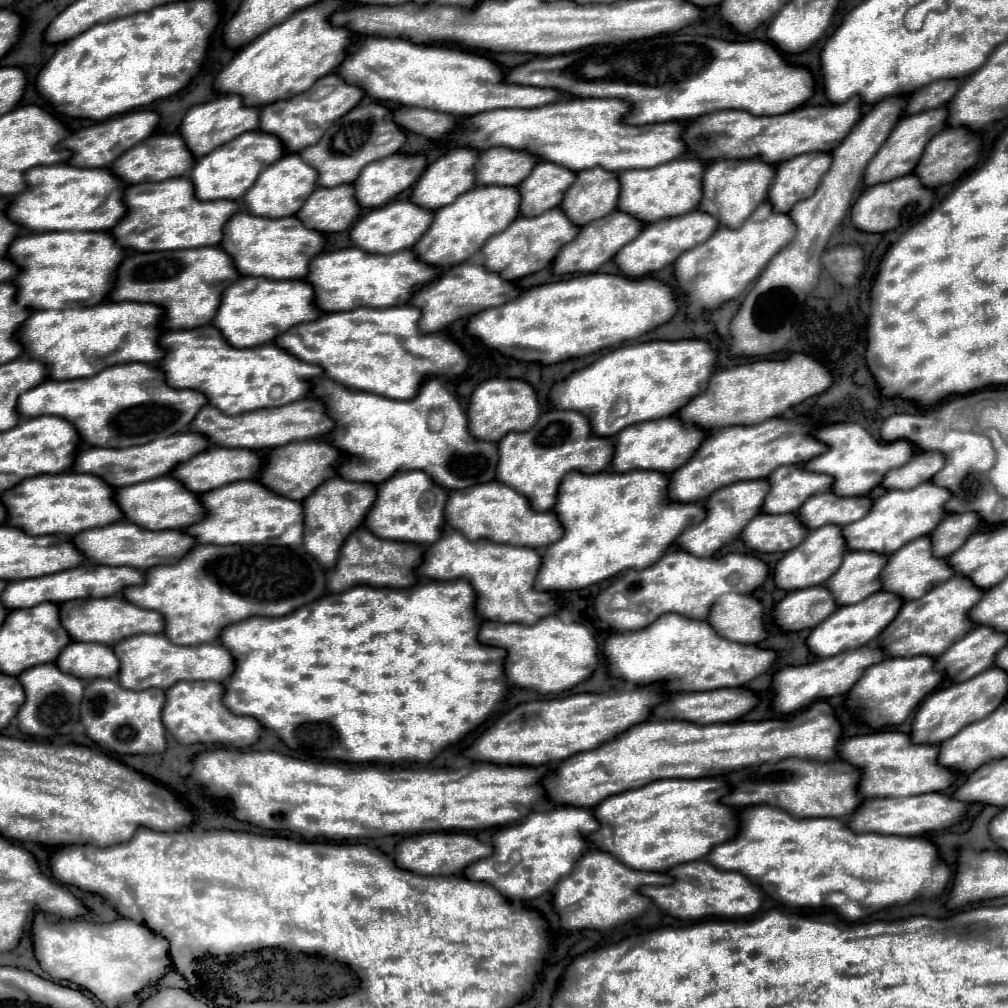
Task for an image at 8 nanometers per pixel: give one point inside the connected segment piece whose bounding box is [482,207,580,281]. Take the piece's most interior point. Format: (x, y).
(527, 245)

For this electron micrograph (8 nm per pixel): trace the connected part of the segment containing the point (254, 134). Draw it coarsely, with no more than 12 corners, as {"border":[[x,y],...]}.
{"border":[[248,131],[198,159],[200,201],[236,201],[284,155],[274,135]]}

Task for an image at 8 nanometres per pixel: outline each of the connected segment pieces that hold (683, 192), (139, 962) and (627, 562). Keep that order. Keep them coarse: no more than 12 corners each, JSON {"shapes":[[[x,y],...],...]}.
{"shapes":[[[674,159],[622,171],[618,209],[644,225],[686,215],[704,163]],[[34,915],[34,957],[106,1007],[170,965],[168,941],[130,919]],[[572,471],[534,587],[654,565],[702,503],[668,475]]]}

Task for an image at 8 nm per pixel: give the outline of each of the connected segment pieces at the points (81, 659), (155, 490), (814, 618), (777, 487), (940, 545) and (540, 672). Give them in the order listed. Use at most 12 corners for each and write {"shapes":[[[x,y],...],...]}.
{"shapes":[[[68,643],[56,667],[80,679],[114,677],[118,659],[102,643]],[[172,477],[114,489],[122,519],[148,531],[202,519],[196,493]],[[822,585],[790,591],[774,605],[784,631],[816,627],[836,603]],[[800,465],[778,467],[768,515],[794,513],[810,495],[830,491],[830,475]],[[974,513],[946,515],[930,533],[932,555],[954,553],[978,529]],[[482,621],[478,641],[506,651],[510,683],[572,689],[598,665],[582,623]]]}

